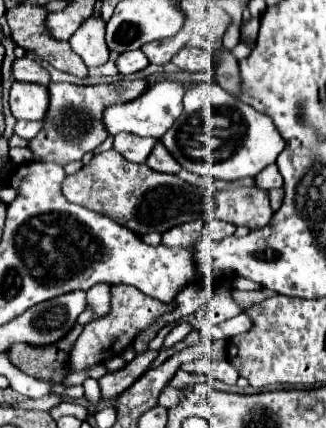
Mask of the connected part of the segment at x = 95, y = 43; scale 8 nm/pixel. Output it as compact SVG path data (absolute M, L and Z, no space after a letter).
M88 17L86 23L78 27L74 37L70 37L70 47L76 55L84 59L88 67L96 67L108 61L108 47L104 41L104 21L96 17Z

